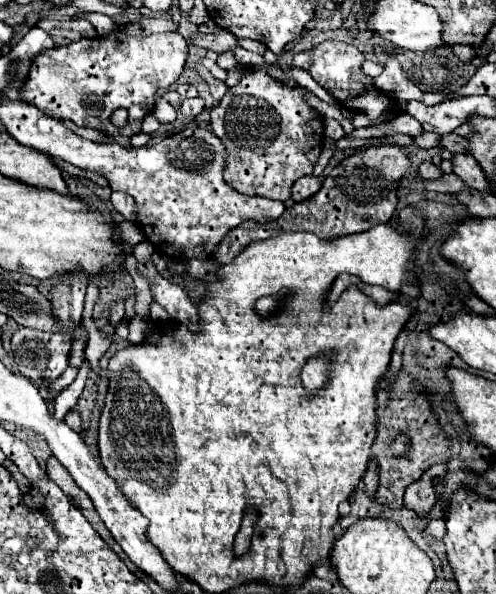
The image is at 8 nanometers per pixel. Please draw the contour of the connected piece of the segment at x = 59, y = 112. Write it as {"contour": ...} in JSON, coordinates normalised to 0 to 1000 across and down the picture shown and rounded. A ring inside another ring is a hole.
{"contour":[[[230,49],[210,62],[165,62],[141,76],[89,86],[69,99],[69,120],[60,123],[60,133],[52,133],[52,146],[44,146],[44,170],[109,200],[141,200],[161,214],[210,221],[250,247],[262,247],[262,237],[254,234],[266,224],[278,224],[286,197],[306,190],[315,153],[359,136],[377,88],[379,72],[355,52],[258,59],[250,49]],[[242,180],[258,187],[258,207],[250,214],[230,214],[222,194]]]}

